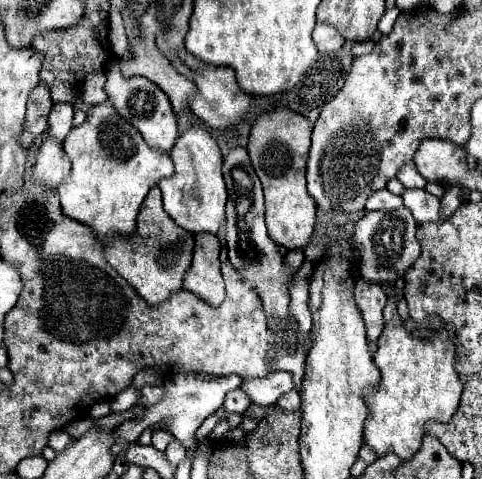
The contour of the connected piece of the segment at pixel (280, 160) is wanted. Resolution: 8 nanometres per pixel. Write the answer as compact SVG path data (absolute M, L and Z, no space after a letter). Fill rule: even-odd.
M276 108L258 116L258 120L252 126L248 142L252 166L264 188L266 226L270 238L276 244L286 246L288 250L306 248L316 224L316 204L306 190L306 176L304 176L310 150L310 134L312 134L310 120L288 108Z

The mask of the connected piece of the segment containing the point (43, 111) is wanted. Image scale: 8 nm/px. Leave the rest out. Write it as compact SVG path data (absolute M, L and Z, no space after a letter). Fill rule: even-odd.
M38 84L28 98L28 112L26 112L26 122L24 122L24 130L32 132L32 144L28 146L28 156L34 154L32 146L36 142L40 142L38 138L42 136L42 132L46 132L46 124L48 124L48 114L52 108L52 100L50 100L50 90L46 84Z

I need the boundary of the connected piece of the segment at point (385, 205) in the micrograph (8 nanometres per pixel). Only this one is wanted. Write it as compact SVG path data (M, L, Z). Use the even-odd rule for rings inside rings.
M386 188L382 192L374 192L374 196L370 196L370 200L366 202L366 210L394 210L400 206L402 206L402 198L394 196Z

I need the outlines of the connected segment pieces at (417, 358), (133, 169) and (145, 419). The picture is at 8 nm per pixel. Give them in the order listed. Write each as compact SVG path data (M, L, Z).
M386 326L378 338L378 350L374 364L382 374L378 390L368 396L370 420L364 428L366 444L378 454L398 454L402 460L410 460L422 442L422 426L428 420L448 422L460 404L462 384L454 370L454 348L450 346L448 332L440 332L436 338L414 338L404 326Z
M108 100L92 106L84 124L74 126L62 146L72 162L72 170L58 186L60 208L66 216L90 226L100 242L108 234L132 234L148 190L174 174L170 154L152 150L142 134L114 112Z
M186 372L186 374L176 374L170 380L164 382L164 398L146 408L144 416L140 420L126 420L120 426L114 428L114 438L116 442L136 442L142 434L142 430L146 430L148 426L156 426L158 422L162 422L164 430L170 430L174 434L176 440L180 440L186 448L192 446L194 442L194 432L198 430L198 426L224 404L224 396L238 388L242 384L240 376L208 376L208 374L194 374L194 372Z

